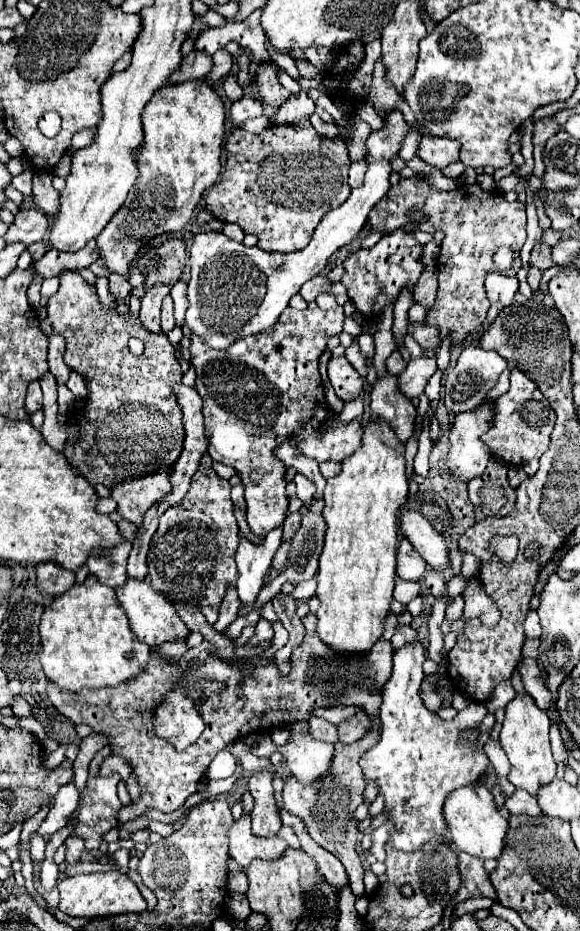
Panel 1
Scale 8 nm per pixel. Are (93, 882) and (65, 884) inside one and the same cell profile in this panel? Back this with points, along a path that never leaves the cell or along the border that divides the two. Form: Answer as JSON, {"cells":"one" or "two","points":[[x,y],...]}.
{"cells":"one","points":[[79,883]]}

